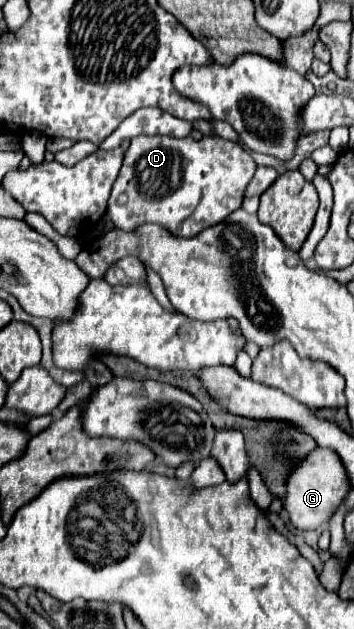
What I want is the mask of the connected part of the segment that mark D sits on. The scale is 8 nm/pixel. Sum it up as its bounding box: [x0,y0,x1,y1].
[106,135,258,237]

